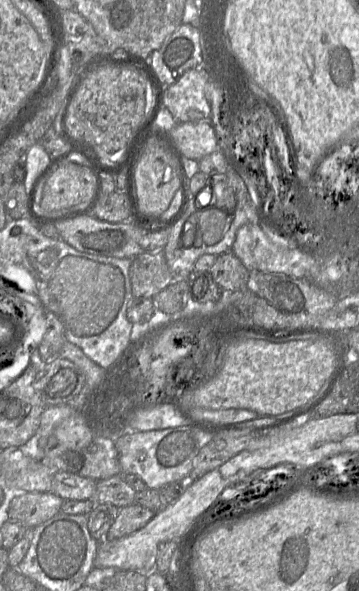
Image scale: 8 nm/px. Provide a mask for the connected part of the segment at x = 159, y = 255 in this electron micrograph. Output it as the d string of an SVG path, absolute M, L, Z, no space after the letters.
M164 251L142 252L133 258L130 267L132 294L135 298L153 298L174 283Z

